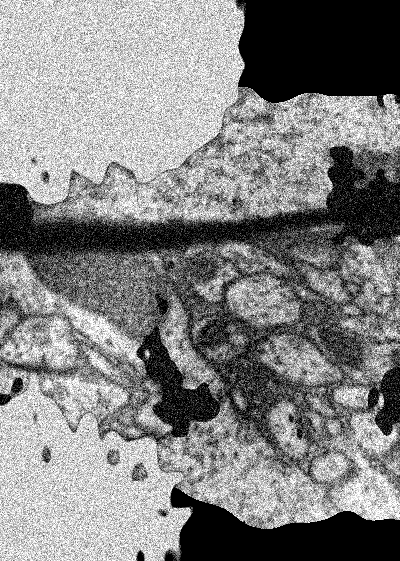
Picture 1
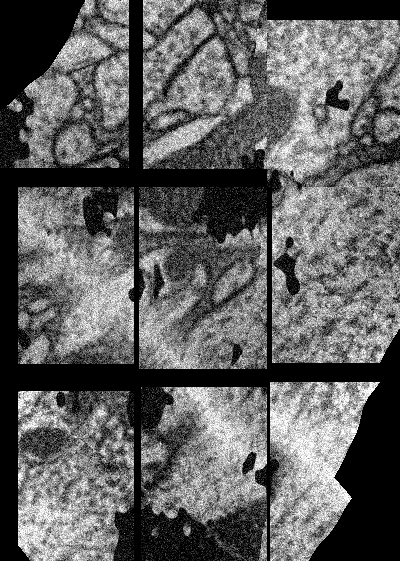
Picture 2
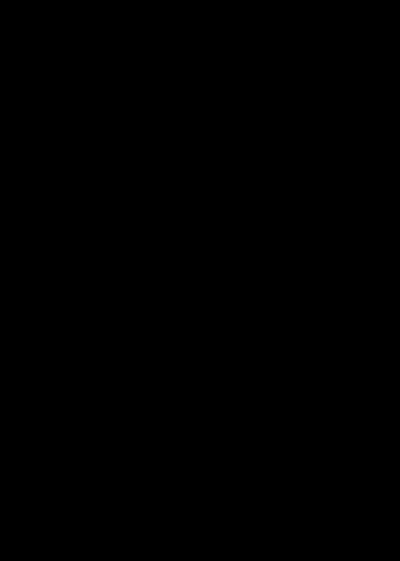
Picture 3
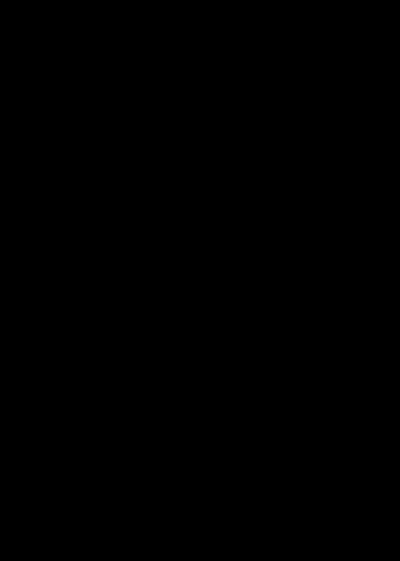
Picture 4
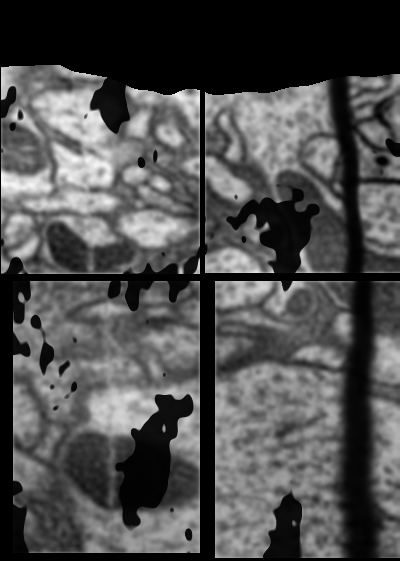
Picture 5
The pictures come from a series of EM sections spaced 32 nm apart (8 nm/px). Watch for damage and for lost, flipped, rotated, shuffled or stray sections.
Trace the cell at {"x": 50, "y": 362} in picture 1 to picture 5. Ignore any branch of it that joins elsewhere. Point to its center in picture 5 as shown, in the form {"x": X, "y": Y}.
{"x": 390, "y": 213}

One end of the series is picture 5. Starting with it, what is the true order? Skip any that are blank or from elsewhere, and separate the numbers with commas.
5, 2, 1

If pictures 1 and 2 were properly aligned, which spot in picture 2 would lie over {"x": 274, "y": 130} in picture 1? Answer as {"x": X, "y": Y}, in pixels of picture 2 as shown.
{"x": 308, "y": 408}

